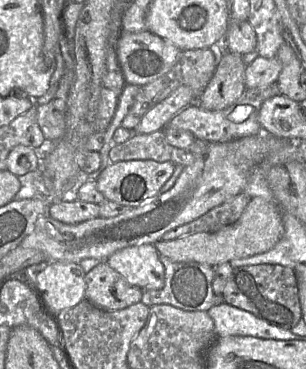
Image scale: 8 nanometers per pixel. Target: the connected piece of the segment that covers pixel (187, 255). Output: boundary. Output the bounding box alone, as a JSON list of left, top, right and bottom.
[154,197,283,267]

